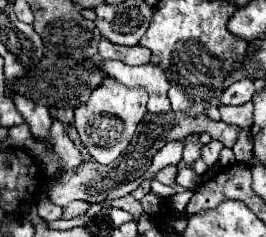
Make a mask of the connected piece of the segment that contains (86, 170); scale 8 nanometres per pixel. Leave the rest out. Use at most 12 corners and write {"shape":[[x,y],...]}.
{"shape":[[172,111],[146,115],[110,165],[84,161],[44,193],[96,203],[142,177],[172,139],[208,133],[234,147],[238,125]]}

